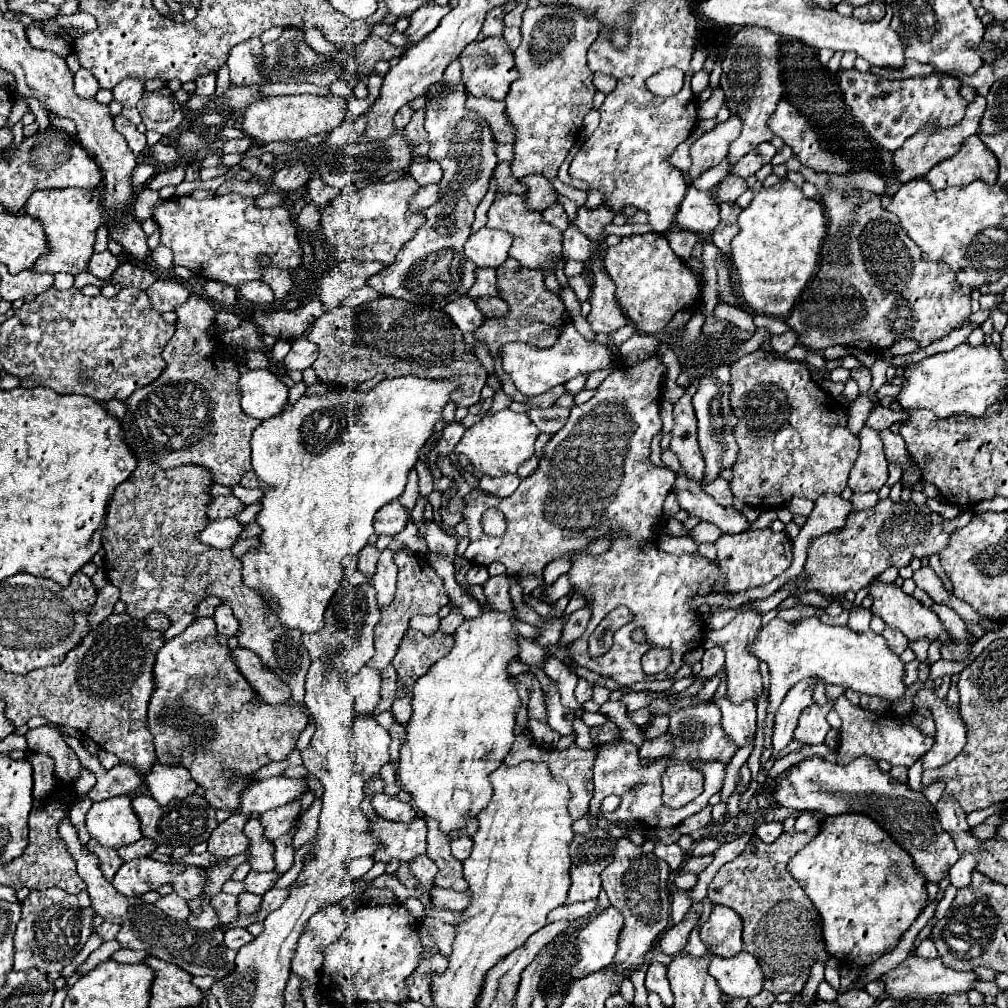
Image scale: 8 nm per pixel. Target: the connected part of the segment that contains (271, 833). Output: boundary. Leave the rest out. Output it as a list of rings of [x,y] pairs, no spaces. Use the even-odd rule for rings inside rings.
[[[292,801],[288,805],[262,813],[260,821],[264,825],[264,837],[270,841],[276,841],[280,835],[284,835],[292,827],[292,821],[296,819],[298,813],[300,813],[300,801]]]

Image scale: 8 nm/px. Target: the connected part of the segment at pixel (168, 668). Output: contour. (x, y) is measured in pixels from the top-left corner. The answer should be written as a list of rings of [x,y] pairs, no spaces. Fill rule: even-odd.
[[[212,617],[196,619],[184,633],[164,643],[158,651],[154,681],[156,691],[148,705],[148,729],[154,735],[156,755],[162,763],[180,763],[186,767],[194,781],[204,787],[204,797],[214,809],[238,811],[240,795],[252,783],[250,775],[272,761],[284,761],[294,751],[300,733],[308,725],[306,713],[290,703],[276,707],[260,703],[258,693],[240,675],[226,637],[216,633]],[[224,771],[232,771],[232,775],[224,777]]]

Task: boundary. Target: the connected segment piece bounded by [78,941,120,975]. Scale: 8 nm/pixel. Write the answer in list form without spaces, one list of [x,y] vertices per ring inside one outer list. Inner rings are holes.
[[[108,941],[108,943],[102,943],[94,953],[90,953],[90,957],[88,957],[88,961],[84,963],[84,965],[80,965],[78,967],[78,973],[88,973],[88,971],[92,971],[98,963],[102,963],[102,961],[106,961],[114,951],[118,951],[120,949],[120,945],[116,943],[116,941]]]

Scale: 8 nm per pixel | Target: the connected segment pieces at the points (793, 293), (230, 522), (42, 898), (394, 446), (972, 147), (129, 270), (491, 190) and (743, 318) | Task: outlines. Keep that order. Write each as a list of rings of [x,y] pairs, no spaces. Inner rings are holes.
[[[786,179],[776,183],[774,187],[762,189],[752,199],[752,203],[738,215],[738,225],[740,231],[732,239],[732,261],[740,275],[740,291],[744,301],[754,309],[754,313],[764,313],[772,317],[788,315],[818,263],[820,243],[826,235],[826,217],[822,205],[816,199],[808,199],[800,191],[800,187]]]
[[[216,519],[204,531],[198,533],[198,539],[216,549],[226,549],[240,539],[242,531],[244,531],[244,525],[236,519]]]
[[[62,889],[30,891],[22,903],[22,919],[14,935],[14,969],[28,971],[36,967],[44,973],[62,971],[92,935],[94,915],[92,907],[80,907],[76,895],[68,895]]]
[[[396,377],[396,379],[384,379],[378,385],[370,387],[368,391],[326,391],[322,395],[304,395],[300,397],[296,403],[286,403],[284,409],[280,411],[280,415],[270,417],[268,421],[262,421],[252,435],[252,467],[258,475],[260,481],[272,485],[270,491],[264,493],[262,497],[262,511],[256,519],[256,523],[262,527],[262,535],[260,535],[260,547],[254,551],[248,551],[242,559],[242,577],[246,586],[260,591],[264,599],[270,601],[270,609],[280,617],[282,625],[290,627],[290,629],[300,629],[302,633],[316,633],[324,627],[324,611],[330,603],[330,597],[334,595],[334,591],[340,587],[340,581],[344,577],[342,573],[342,559],[346,555],[356,555],[364,549],[364,545],[368,543],[370,535],[374,533],[372,521],[376,511],[390,503],[392,499],[398,499],[404,493],[406,481],[408,481],[408,473],[410,469],[416,465],[418,461],[418,453],[422,449],[422,445],[430,439],[430,435],[434,433],[434,425],[442,419],[442,409],[444,405],[450,401],[452,391],[458,387],[456,381],[438,381],[438,379],[420,379],[420,377]]]
[[[972,135],[972,139],[966,139],[962,149],[952,159],[946,159],[940,165],[936,165],[928,175],[924,175],[924,179],[928,179],[928,183],[934,189],[964,187],[964,185],[970,185],[976,179],[982,179],[984,183],[994,185],[996,179],[998,179],[998,159],[996,159],[996,155],[992,151],[988,151],[988,147],[984,143],[980,143],[978,135]]]
[[[128,262],[121,263],[112,277],[114,277],[114,283],[122,287],[138,287],[142,291],[146,291],[146,287],[150,287],[156,281],[156,277],[149,270]]]
[[[491,179],[489,182],[488,192],[475,211],[475,221],[471,227],[472,233],[475,233],[480,228],[482,228],[486,225],[487,212],[488,212],[490,206],[492,205],[492,203],[494,202],[496,191],[497,191],[496,180]]]
[[[718,303],[716,309],[714,309],[714,317],[716,319],[722,319],[722,321],[728,321],[732,325],[738,325],[740,329],[746,329],[746,331],[756,331],[754,327],[754,321],[752,321],[752,315],[738,309],[738,307],[732,307],[732,305],[726,305],[726,303]]]

